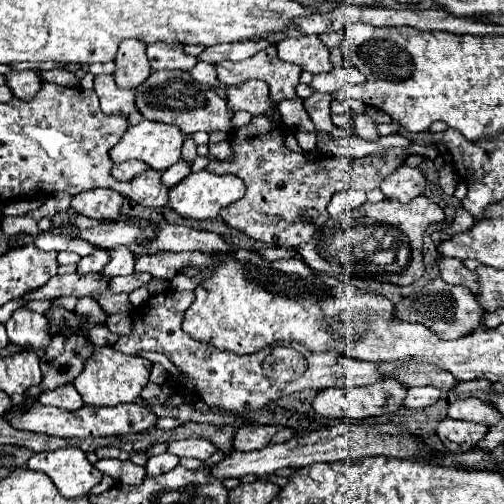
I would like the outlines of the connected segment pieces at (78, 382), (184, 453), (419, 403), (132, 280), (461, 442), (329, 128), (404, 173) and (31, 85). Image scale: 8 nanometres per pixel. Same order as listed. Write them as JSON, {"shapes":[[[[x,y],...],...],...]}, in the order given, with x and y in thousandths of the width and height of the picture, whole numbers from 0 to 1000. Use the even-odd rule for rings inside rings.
{"shapes":[[[[200,688],[200,692],[188,692],[188,704],[173,716],[161,744],[145,756],[145,764],[165,788],[165,800],[177,808],[208,808],[208,804],[276,796],[276,780],[296,756],[300,728],[304,720],[288,708],[260,708],[260,704],[232,700],[216,688]]],[[[363,871],[363,875],[335,879],[331,895],[351,899],[355,907],[391,907],[391,911],[407,915],[431,895],[431,887],[411,871]]],[[[851,764],[847,768],[804,768],[804,772],[808,772],[808,784],[800,792],[800,804],[804,808],[823,808],[823,812],[859,804],[875,784],[871,772],[859,772]]],[[[264,542],[248,550],[220,550],[216,554],[216,577],[220,581],[260,581],[264,573],[296,562],[300,546],[296,542]]],[[[879,831],[867,847],[871,871],[899,899],[931,895],[935,887],[946,883],[950,871],[962,867],[966,855],[970,855],[966,843],[923,839],[923,835],[903,835],[903,831]]],[[[621,185],[617,192],[609,192],[601,200],[621,248],[629,260],[637,264],[661,264],[665,248],[657,240],[657,216],[653,216],[653,204],[657,204],[657,188],[641,188],[641,185]]],[[[796,327],[796,331],[788,331],[788,339],[780,339],[776,347],[764,351],[764,359],[752,367],[752,375],[760,379],[760,387],[768,395],[780,395],[792,403],[812,403],[815,395],[823,395],[827,387],[839,383],[843,351],[827,331]]],[[[22,141],[14,149],[14,169],[26,177],[26,188],[58,200],[81,173],[81,153],[69,141]]]]}

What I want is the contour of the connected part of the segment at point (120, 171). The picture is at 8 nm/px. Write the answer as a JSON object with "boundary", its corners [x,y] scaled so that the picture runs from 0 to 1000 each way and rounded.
{"boundary":[[[264,315],[264,319],[248,319],[248,323],[236,323],[236,327],[224,327],[224,351],[236,355],[236,359],[256,359],[256,355],[276,351],[292,335],[300,335],[292,323],[280,323],[280,319]]]}

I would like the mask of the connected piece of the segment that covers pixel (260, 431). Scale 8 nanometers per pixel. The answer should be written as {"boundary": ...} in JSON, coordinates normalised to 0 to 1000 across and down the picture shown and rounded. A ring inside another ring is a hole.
{"boundary":[[[478,843],[466,859],[466,891],[470,895],[506,895],[522,891],[546,867],[546,843]]]}

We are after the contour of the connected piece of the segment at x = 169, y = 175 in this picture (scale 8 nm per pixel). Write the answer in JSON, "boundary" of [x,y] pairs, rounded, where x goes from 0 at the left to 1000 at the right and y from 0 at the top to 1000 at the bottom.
{"boundary":[[[351,319],[347,327],[339,327],[335,335],[327,335],[327,339],[319,343],[319,363],[323,363],[327,371],[347,371],[347,367],[359,363],[375,343],[379,343],[375,323]]]}

